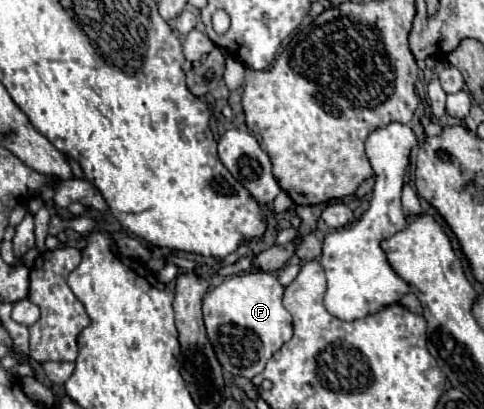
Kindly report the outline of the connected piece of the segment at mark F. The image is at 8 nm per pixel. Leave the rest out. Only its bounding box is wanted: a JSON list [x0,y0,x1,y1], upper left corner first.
[202,269,292,379]

